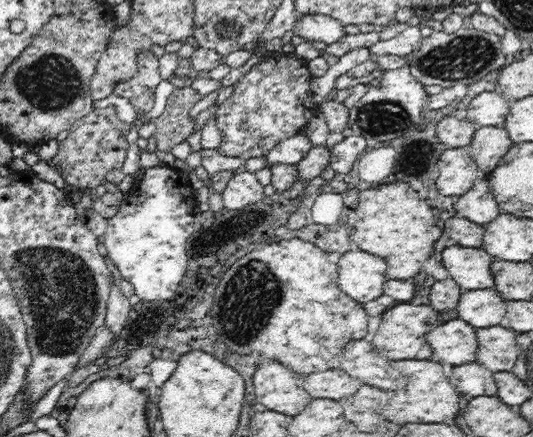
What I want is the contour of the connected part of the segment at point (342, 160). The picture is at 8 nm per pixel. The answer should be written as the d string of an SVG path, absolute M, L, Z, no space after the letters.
M351 135L334 145L330 150L329 166L335 174L354 173L355 161L359 153L367 149L366 139Z

